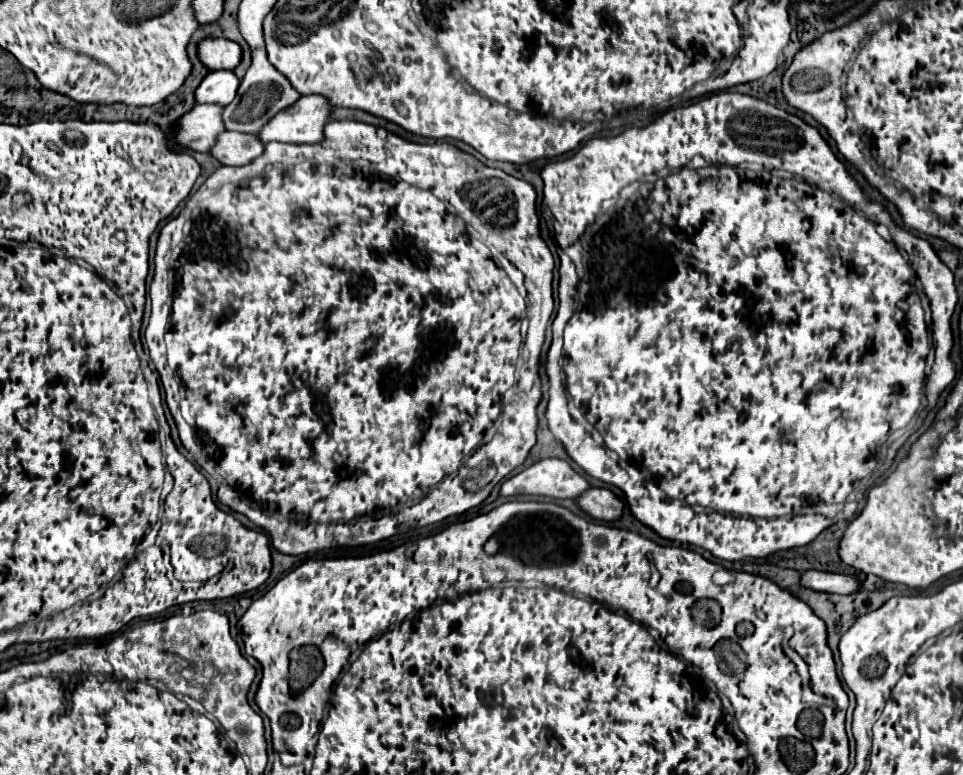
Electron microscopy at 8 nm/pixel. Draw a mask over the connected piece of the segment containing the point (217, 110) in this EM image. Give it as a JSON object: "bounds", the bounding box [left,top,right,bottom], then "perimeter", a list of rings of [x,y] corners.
{"bounds":[176,105,226,151],"perimeter":[[[196,105],[196,109],[186,113],[180,119],[180,125],[176,125],[178,145],[194,151],[210,151],[216,145],[218,135],[226,131],[222,111],[224,107],[220,105]]]}

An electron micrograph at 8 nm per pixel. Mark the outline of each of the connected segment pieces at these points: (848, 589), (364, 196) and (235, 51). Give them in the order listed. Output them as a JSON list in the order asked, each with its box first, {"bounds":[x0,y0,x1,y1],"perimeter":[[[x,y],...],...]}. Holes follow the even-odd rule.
[{"bounds":[800,571,858,595],"perimeter":[[[804,571],[800,575],[800,585],[812,591],[822,593],[840,593],[848,595],[858,589],[858,579],[842,573],[826,573],[826,571]]]},{"bounds":[146,121,554,555],"perimeter":[[[332,121],[332,123],[328,123],[328,129],[324,129],[324,141],[322,141],[322,143],[316,143],[316,145],[296,145],[296,143],[276,143],[276,141],[274,141],[274,143],[266,143],[266,149],[264,149],[264,153],[262,153],[262,155],[260,155],[260,157],[258,157],[258,159],[254,159],[254,161],[252,161],[252,163],[248,163],[248,165],[244,165],[244,167],[228,167],[228,165],[224,165],[224,167],[220,167],[220,169],[216,169],[216,171],[214,171],[214,173],[212,173],[212,175],[210,175],[210,177],[208,177],[208,179],[206,179],[206,181],[204,181],[204,183],[202,183],[202,187],[200,187],[200,189],[198,189],[198,191],[196,191],[196,193],[194,193],[194,195],[192,195],[192,197],[190,197],[190,201],[188,201],[188,203],[186,203],[186,207],[184,207],[184,209],[182,209],[182,213],[180,213],[180,215],[178,215],[178,217],[174,217],[174,219],[172,219],[172,221],[168,221],[168,223],[166,223],[166,225],[164,225],[164,227],[162,227],[162,231],[160,231],[160,237],[158,237],[158,242],[157,242],[157,248],[156,248],[156,257],[154,257],[154,263],[155,263],[155,273],[154,273],[154,279],[152,279],[152,283],[150,283],[150,299],[151,299],[151,315],[150,315],[150,323],[148,323],[148,326],[147,326],[147,328],[146,328],[146,342],[147,342],[147,346],[148,346],[148,350],[149,350],[149,355],[150,355],[150,358],[151,358],[151,359],[152,359],[152,361],[153,361],[153,363],[154,363],[154,365],[156,365],[156,370],[157,370],[157,371],[158,371],[158,373],[160,373],[160,379],[162,379],[162,385],[164,385],[164,391],[166,391],[166,405],[168,405],[168,409],[170,409],[170,413],[172,413],[172,417],[174,417],[174,421],[176,421],[176,427],[178,427],[178,431],[180,431],[180,439],[182,439],[182,445],[184,445],[184,447],[186,447],[186,449],[188,449],[188,451],[190,451],[190,455],[192,455],[192,457],[194,457],[194,461],[196,461],[196,463],[198,463],[198,467],[200,467],[200,469],[204,469],[204,471],[206,471],[206,473],[210,473],[210,475],[212,475],[212,477],[214,477],[214,479],[216,479],[216,483],[218,483],[218,499],[220,499],[220,501],[222,501],[222,503],[224,503],[224,505],[228,505],[228,507],[230,507],[230,509],[232,509],[232,511],[236,511],[236,513],[242,513],[242,515],[246,515],[246,517],[248,517],[248,519],[250,519],[250,521],[252,521],[252,523],[254,523],[254,525],[258,525],[258,527],[260,527],[260,529],[264,529],[264,533],[268,533],[268,535],[270,535],[270,541],[272,541],[272,545],[274,545],[274,549],[276,549],[276,551],[280,551],[280,553],[286,553],[286,555],[304,555],[304,553],[316,553],[316,551],[324,551],[324,549],[332,549],[332,547],[338,547],[338,545],[342,545],[342,547],[356,547],[356,545],[368,545],[368,543],[376,543],[376,541],[382,541],[382,539],[386,539],[386,537],[392,537],[392,535],[394,535],[394,531],[400,531],[400,525],[406,525],[406,527],[408,527],[408,529],[404,529],[404,531],[410,531],[410,529],[416,529],[416,527],[426,527],[426,525],[432,525],[432,523],[440,523],[440,521],[444,521],[444,519],[448,519],[448,517],[452,517],[452,515],[462,515],[462,513],[466,513],[466,511],[468,511],[468,509],[472,509],[472,507],[476,507],[476,505],[478,505],[478,503],[482,503],[482,501],[484,501],[484,499],[486,499],[486,497],[488,497],[488,495],[490,495],[490,491],[492,491],[492,489],[494,489],[494,485],[496,485],[496,483],[500,483],[500,481],[502,481],[502,479],[504,479],[504,477],[506,477],[506,475],[508,475],[508,473],[510,473],[510,471],[514,471],[514,467],[518,467],[518,465],[520,465],[520,463],[524,463],[524,459],[526,459],[526,457],[528,457],[528,451],[530,451],[530,449],[532,449],[532,447],[534,447],[534,443],[536,443],[536,429],[538,429],[538,403],[540,403],[540,401],[542,401],[542,381],[540,381],[540,373],[538,373],[538,369],[540,369],[540,355],[542,355],[542,345],[544,345],[544,339],[546,339],[546,329],[548,329],[548,321],[550,321],[550,315],[552,315],[552,311],[554,311],[554,299],[552,299],[552,279],[554,279],[554,273],[552,273],[552,271],[554,271],[554,257],[552,257],[552,253],[550,253],[550,249],[548,249],[548,245],[546,245],[546,241],[544,241],[544,239],[542,239],[542,235],[540,235],[540,217],[538,217],[538,213],[536,213],[536,197],[538,197],[538,195],[536,195],[536,191],[534,191],[534,187],[532,187],[532,185],[530,185],[530,183],[526,183],[526,181],[522,181],[522,179],[516,179],[516,177],[512,177],[512,175],[508,175],[508,173],[504,173],[504,171],[500,171],[500,169],[492,169],[492,167],[486,167],[486,165],[484,165],[484,163],[480,163],[480,161],[478,161],[478,159],[476,159],[476,157],[472,157],[472,155],[470,155],[470,153],[464,153],[464,151],[460,151],[460,149],[458,149],[458,147],[454,147],[454,145],[450,145],[450,143],[436,143],[436,145],[428,145],[428,143],[414,143],[414,141],[408,141],[408,139],[404,139],[404,137],[398,137],[398,135],[396,135],[396,133],[390,133],[390,131],[388,131],[388,129],[384,129],[384,127],[374,127],[374,125],[368,125],[368,123],[360,123],[360,121]],[[332,237],[338,237],[338,241],[336,241],[336,245],[334,245],[334,243],[332,243]],[[482,241],[484,241],[484,243],[486,243],[486,245],[488,245],[488,247],[490,247],[490,245],[494,245],[494,247],[496,247],[496,249],[498,249],[498,251],[500,251],[500,267],[498,267],[498,265],[496,265],[496,263],[494,263],[494,259],[492,259],[492,253],[490,253],[490,249],[488,249],[488,247],[486,247],[486,245],[484,245],[484,243],[482,243]],[[190,253],[196,253],[196,255],[198,255],[198,257],[202,257],[202,259],[192,259],[192,257],[190,257]],[[520,330],[521,330],[521,331],[527,331],[527,330],[528,330],[528,331],[527,331],[527,333],[526,333],[526,336],[525,336],[525,338],[524,338],[524,342],[523,342],[523,344],[522,344],[522,335],[520,335]],[[518,357],[520,357],[520,361],[521,361],[521,362],[523,362],[523,363],[524,363],[524,368],[522,368],[522,369],[519,369],[519,370],[517,370],[517,372],[520,372],[520,385],[516,385],[516,365],[518,365]],[[492,425],[494,425],[494,429],[496,429],[496,433],[494,433],[494,437],[492,437],[492,439],[490,439],[490,441],[484,441],[484,437],[488,437],[488,433],[492,433]]]},{"bounds":[198,39,242,69],"perimeter":[[[204,39],[198,45],[198,55],[210,69],[236,69],[242,61],[242,47],[230,39]]]}]

